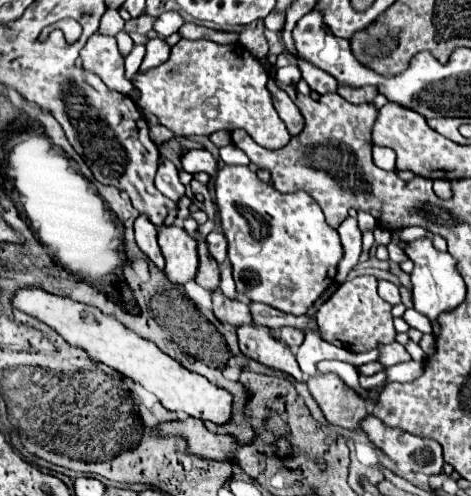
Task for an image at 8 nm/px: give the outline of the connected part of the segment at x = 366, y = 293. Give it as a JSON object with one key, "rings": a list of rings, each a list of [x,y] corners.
{"rings":[[[357,276],[345,284],[341,284],[327,302],[317,310],[317,322],[321,326],[321,338],[331,344],[351,344],[353,352],[367,352],[377,348],[381,342],[393,342],[397,330],[393,326],[391,304],[387,304],[377,294],[377,278],[375,276]]]}

